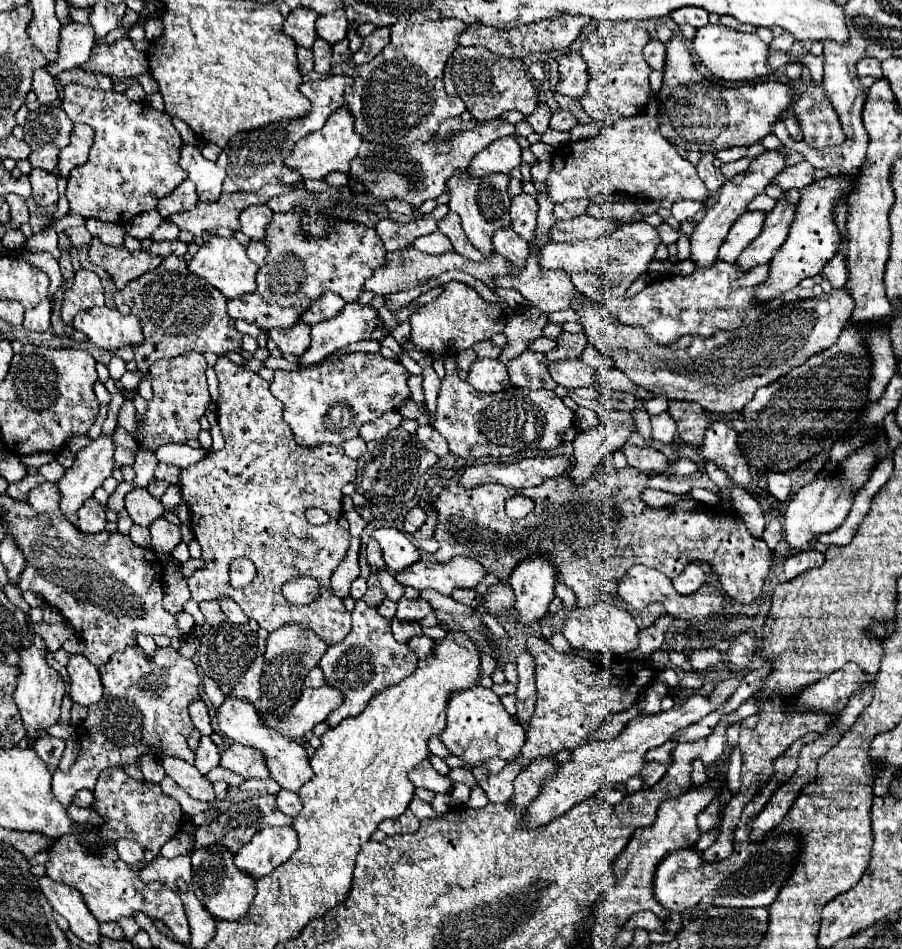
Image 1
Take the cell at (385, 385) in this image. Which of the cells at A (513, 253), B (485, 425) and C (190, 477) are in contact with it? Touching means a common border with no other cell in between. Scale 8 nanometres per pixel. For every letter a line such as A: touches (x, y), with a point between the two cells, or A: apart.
A: apart
B: apart
C: touches (289, 426)

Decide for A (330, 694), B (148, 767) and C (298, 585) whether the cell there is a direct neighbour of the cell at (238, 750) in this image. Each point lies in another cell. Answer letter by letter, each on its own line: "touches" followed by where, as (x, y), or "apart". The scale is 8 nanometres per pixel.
A: apart
B: apart
C: apart

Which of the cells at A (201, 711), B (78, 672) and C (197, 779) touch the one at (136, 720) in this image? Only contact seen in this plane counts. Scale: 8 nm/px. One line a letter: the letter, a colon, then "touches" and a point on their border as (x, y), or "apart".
A: touches (189, 712)
B: touches (102, 687)
C: touches (177, 757)

